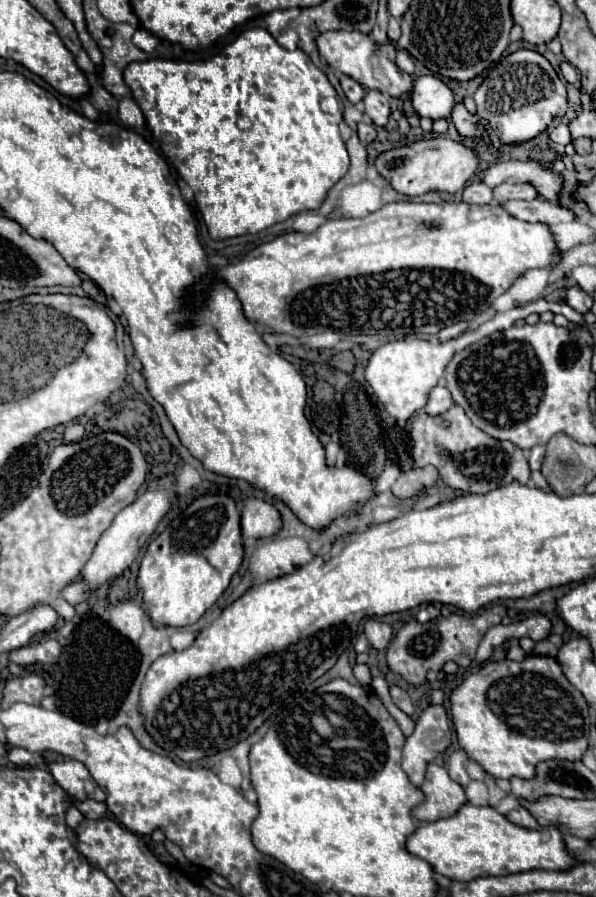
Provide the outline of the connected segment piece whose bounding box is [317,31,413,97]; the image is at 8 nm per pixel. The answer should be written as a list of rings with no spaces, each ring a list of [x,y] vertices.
[[[325,31],[317,37],[317,49],[329,67],[353,77],[367,89],[377,89],[391,97],[399,97],[413,87],[413,77],[395,65],[395,47],[391,43],[379,47],[369,35],[359,31]]]

